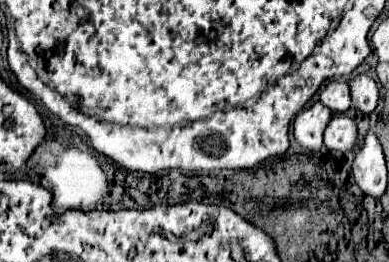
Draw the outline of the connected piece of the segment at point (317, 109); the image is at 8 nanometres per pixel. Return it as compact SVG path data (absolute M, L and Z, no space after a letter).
M313 103L309 109L303 109L293 121L293 135L297 143L311 151L321 151L323 131L331 121L331 111L321 103Z

